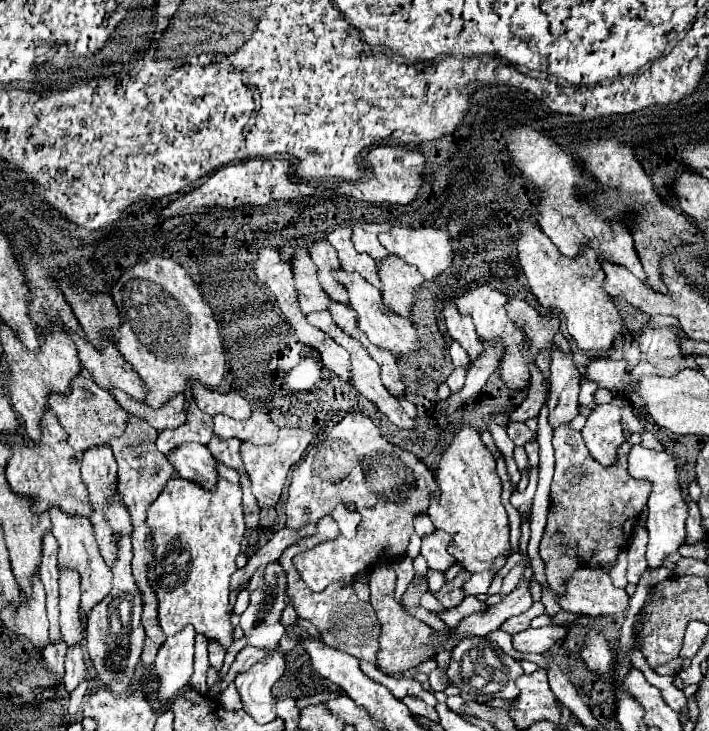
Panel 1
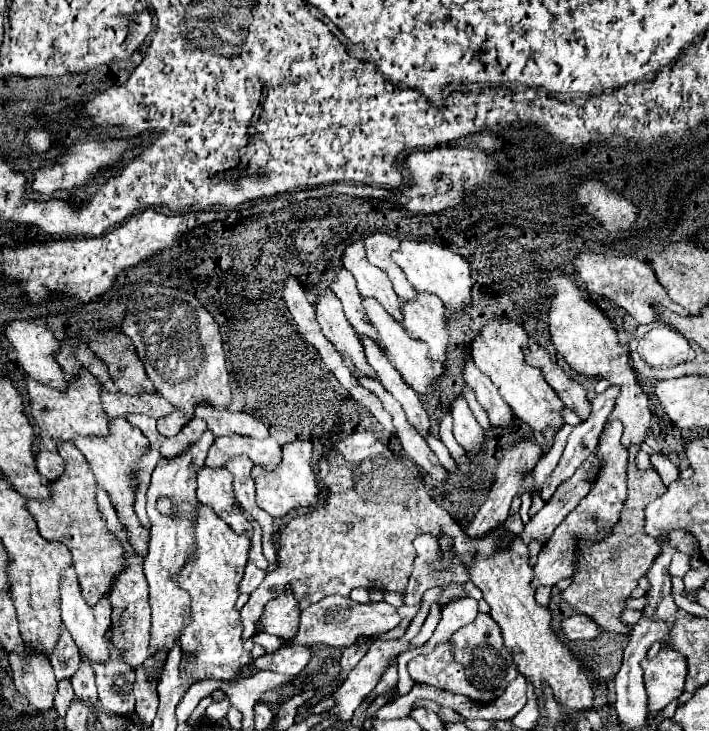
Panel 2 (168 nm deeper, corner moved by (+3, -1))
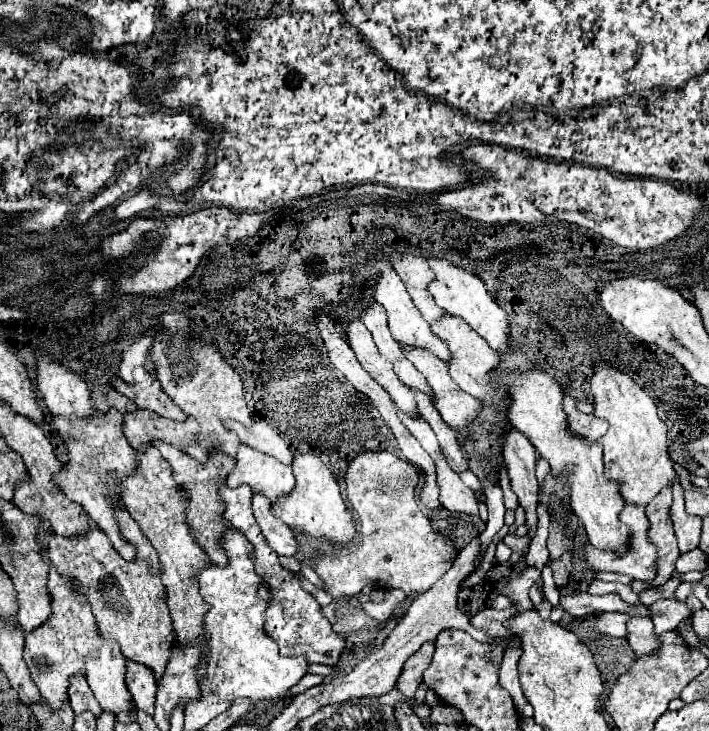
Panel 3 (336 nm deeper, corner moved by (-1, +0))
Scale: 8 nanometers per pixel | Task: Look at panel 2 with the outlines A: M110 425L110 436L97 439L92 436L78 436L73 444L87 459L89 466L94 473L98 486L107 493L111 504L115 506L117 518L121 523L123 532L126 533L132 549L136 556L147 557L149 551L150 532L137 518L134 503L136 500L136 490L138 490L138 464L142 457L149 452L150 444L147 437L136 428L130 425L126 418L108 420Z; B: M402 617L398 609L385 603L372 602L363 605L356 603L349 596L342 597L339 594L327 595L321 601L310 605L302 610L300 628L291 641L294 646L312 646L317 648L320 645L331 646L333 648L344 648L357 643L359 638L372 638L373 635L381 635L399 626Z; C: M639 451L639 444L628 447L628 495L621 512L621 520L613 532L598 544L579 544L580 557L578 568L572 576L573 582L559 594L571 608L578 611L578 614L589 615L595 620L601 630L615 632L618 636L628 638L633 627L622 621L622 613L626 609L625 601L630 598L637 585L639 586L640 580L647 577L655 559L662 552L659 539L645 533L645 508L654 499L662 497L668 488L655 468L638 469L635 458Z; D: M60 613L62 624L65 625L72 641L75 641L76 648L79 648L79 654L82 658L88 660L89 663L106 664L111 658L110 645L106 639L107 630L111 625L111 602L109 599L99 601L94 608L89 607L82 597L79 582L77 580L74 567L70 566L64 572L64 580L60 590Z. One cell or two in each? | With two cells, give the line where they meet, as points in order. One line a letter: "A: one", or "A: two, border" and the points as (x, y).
A: one
B: one
C: one
D: one

